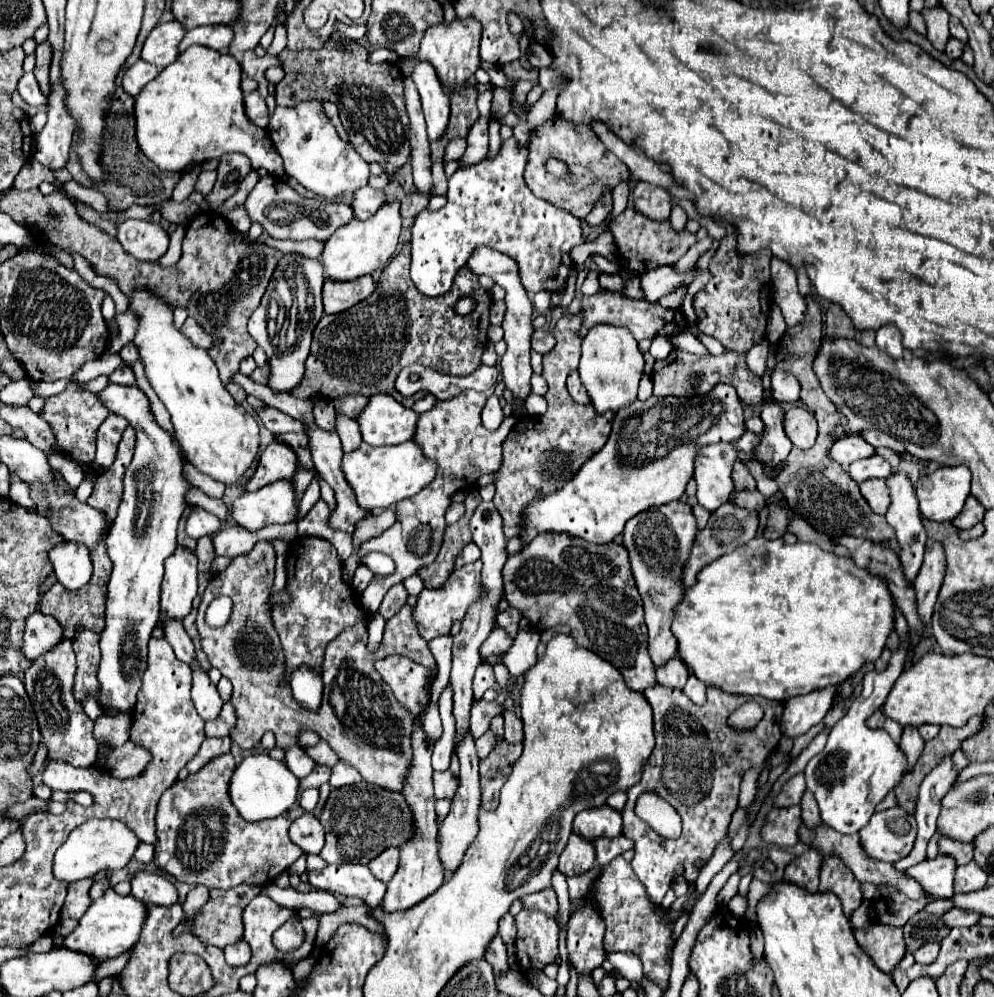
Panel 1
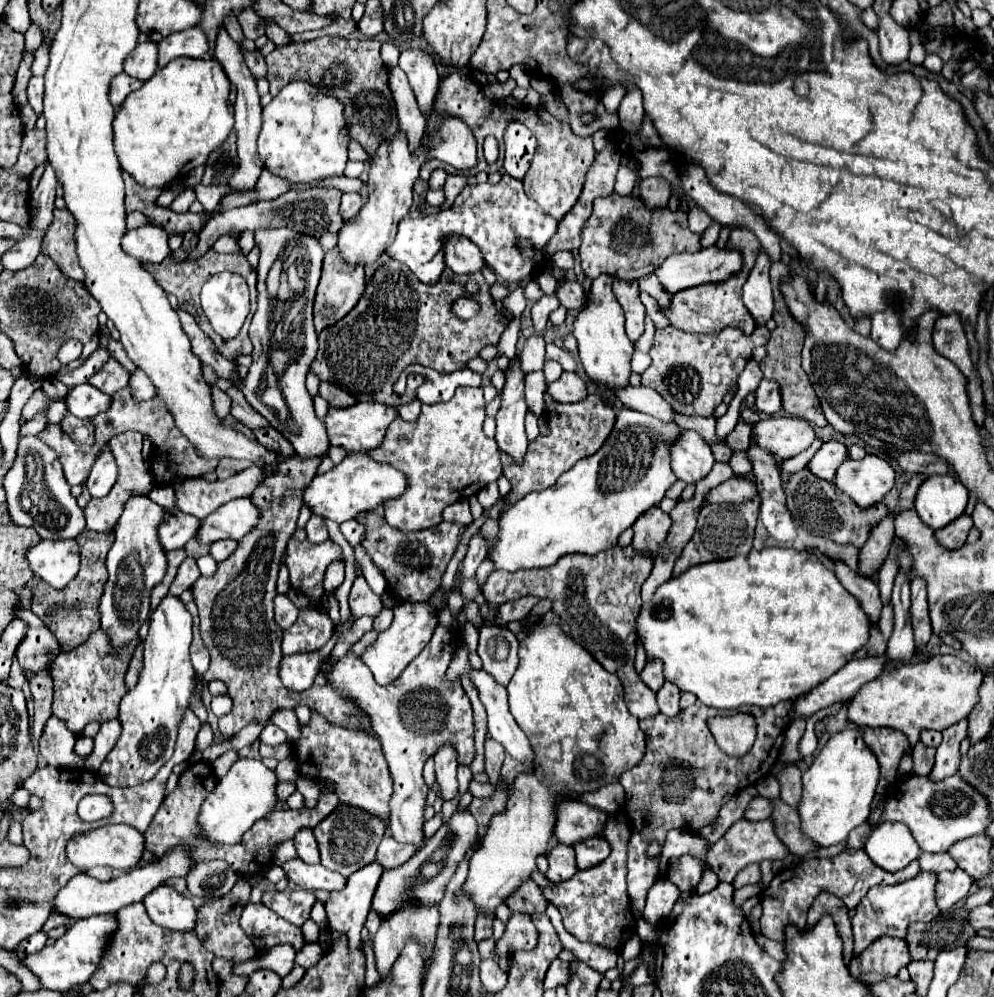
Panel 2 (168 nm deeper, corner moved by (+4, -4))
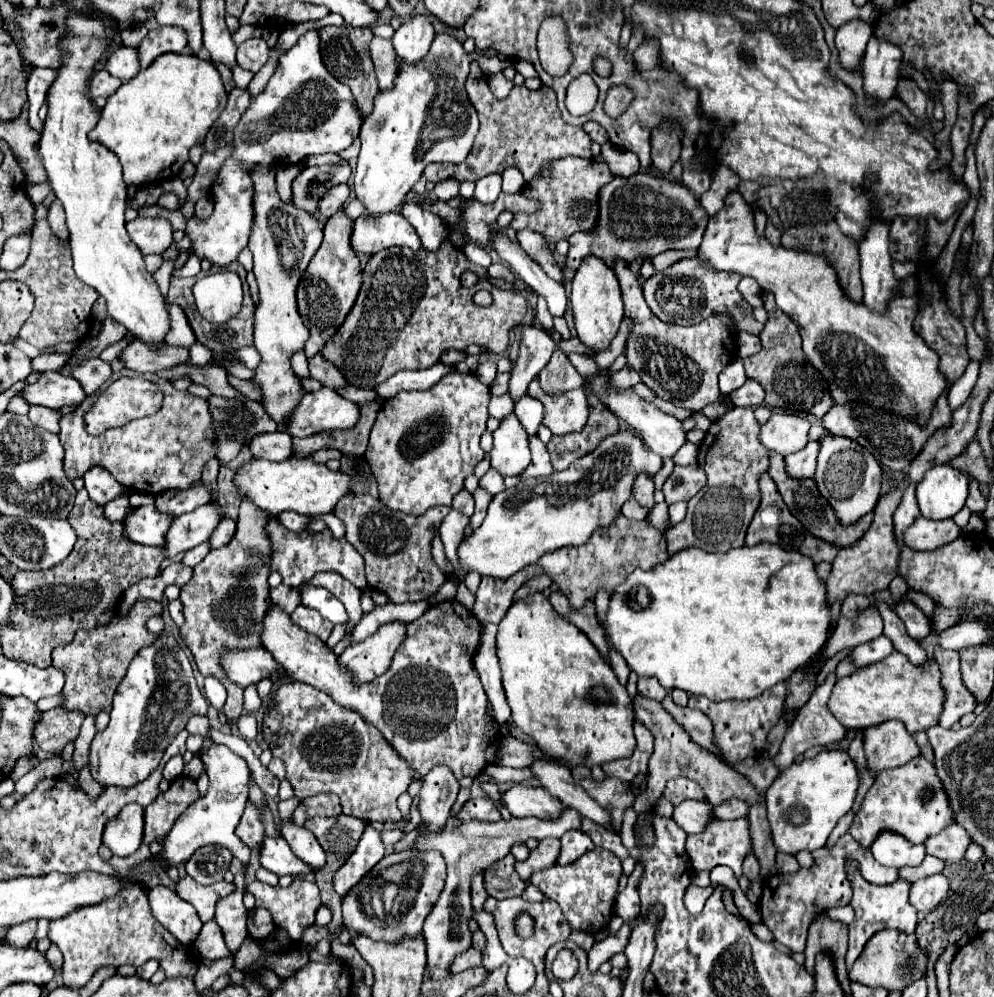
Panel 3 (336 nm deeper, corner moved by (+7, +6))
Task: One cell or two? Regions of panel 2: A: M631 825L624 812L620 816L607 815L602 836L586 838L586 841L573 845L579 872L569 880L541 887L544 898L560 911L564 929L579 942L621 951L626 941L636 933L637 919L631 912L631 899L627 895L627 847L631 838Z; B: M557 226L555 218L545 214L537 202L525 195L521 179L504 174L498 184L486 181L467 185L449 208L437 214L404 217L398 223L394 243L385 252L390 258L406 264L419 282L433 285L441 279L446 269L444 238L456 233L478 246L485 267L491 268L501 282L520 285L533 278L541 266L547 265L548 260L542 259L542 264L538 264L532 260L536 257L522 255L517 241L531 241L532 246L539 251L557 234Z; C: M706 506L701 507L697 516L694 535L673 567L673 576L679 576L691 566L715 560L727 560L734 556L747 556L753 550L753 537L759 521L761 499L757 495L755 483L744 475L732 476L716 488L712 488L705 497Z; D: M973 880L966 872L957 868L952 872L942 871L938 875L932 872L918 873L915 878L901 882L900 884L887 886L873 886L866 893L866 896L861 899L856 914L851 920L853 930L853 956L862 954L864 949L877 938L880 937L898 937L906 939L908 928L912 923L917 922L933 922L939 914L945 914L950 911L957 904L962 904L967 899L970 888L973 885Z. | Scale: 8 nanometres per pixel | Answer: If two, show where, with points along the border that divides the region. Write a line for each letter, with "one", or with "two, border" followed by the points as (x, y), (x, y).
A: two, border (602, 836), (609, 845), (609, 854), (596, 865), (579, 871)
B: one
C: two, border (756, 495), (754, 494), (746, 501), (740, 502), (706, 503)
D: two, border (937, 875), (934, 897), (940, 913)

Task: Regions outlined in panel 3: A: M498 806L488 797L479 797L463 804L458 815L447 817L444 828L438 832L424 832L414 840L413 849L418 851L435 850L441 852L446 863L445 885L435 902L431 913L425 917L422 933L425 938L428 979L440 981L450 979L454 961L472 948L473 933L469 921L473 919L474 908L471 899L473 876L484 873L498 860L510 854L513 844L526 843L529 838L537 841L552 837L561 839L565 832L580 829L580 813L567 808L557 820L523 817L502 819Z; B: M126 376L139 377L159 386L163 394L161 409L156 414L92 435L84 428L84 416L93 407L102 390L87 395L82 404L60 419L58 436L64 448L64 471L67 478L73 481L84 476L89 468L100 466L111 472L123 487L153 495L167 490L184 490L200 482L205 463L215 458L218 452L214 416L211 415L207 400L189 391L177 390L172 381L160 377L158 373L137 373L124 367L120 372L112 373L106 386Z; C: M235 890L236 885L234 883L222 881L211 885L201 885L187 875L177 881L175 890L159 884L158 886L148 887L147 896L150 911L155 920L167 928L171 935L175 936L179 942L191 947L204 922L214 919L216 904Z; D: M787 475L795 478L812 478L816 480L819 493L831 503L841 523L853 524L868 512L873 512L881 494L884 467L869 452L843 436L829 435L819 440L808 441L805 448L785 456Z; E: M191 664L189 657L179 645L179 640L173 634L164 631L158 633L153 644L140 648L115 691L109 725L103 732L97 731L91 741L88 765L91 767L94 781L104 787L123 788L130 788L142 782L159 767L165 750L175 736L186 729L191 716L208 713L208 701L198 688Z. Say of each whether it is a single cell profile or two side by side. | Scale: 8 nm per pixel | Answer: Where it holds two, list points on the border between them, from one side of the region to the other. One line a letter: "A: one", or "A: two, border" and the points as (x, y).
A: two, border (456, 816), (463, 820), (496, 821), (501, 819)
B: one
C: two, border (175, 889), (181, 897), (190, 903), (203, 923)
D: two, border (820, 439), (817, 458), (814, 476)
E: one

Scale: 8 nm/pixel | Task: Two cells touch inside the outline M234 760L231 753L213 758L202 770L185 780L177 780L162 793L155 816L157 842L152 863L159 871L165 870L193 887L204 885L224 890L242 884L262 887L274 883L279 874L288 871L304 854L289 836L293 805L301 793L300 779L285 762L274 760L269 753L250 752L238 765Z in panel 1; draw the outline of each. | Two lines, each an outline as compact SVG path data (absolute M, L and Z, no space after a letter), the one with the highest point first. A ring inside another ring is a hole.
M250 752L233 772L230 780L231 803L246 821L273 819L292 812L293 805L299 799L300 779L288 769L285 762L274 760L269 753Z
M231 753L213 758L202 770L185 780L177 780L162 793L155 816L157 842L152 863L159 871L165 870L193 887L204 885L224 890L242 884L262 887L274 883L279 874L288 871L304 854L289 836L292 812L255 822L242 819L230 797L230 780L237 766L234 760Z

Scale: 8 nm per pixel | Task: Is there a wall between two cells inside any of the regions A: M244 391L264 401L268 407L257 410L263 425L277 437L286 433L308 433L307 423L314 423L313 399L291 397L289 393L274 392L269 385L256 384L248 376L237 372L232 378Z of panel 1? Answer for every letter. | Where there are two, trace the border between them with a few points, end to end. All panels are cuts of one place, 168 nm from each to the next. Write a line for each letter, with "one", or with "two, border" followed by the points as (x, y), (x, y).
A: two, border (268, 407), (279, 408), (305, 424)

